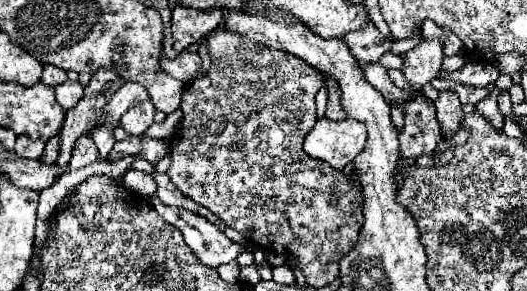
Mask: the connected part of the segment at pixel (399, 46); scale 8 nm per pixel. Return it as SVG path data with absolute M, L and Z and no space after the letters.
M417 34L417 36L409 38L409 40L395 40L395 42L393 42L393 48L391 48L391 52L393 52L393 54L399 54L399 56L403 56L405 52L413 50L413 48L415 48L419 42L421 42L421 34Z

